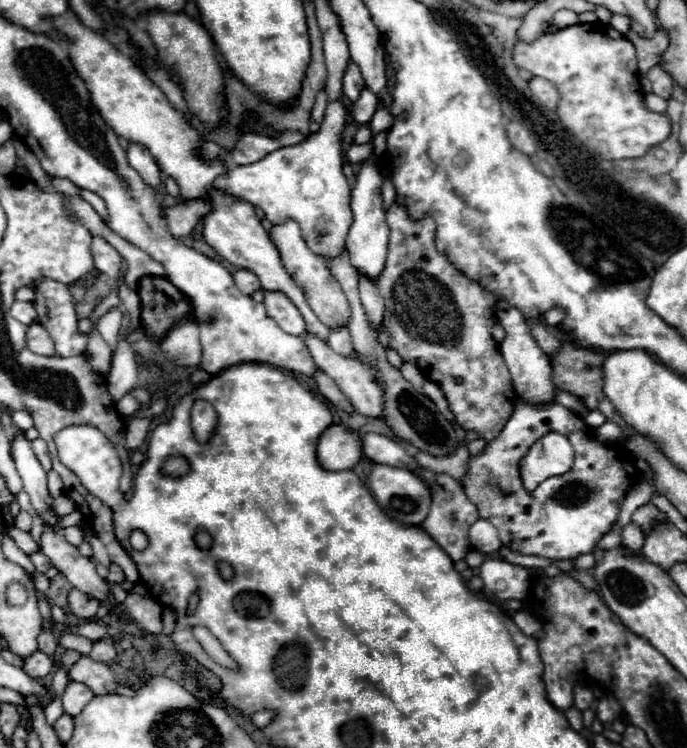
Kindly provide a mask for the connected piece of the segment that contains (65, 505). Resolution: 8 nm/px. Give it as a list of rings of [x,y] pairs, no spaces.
[[[60,496],[60,498],[56,498],[54,504],[52,504],[52,512],[58,514],[58,516],[66,516],[66,514],[70,514],[72,510],[74,510],[74,502],[72,502],[68,496]]]

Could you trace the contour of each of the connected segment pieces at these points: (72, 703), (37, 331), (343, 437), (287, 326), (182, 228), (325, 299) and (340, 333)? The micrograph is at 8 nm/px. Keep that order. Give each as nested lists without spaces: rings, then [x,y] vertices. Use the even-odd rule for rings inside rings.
[[[70,682],[70,684],[66,686],[64,696],[62,696],[64,712],[70,714],[70,716],[78,716],[92,698],[94,698],[94,694],[92,694],[84,684],[74,684],[74,682]]]
[[[36,322],[28,326],[26,344],[34,354],[44,354],[44,356],[54,354],[54,344],[50,344],[50,336],[46,336],[46,330]]]
[[[332,424],[322,432],[316,456],[326,470],[354,468],[362,458],[362,440],[358,432],[348,430],[342,424]]]
[[[266,292],[264,304],[266,304],[268,316],[272,316],[284,332],[300,336],[306,330],[300,310],[282,292]]]
[[[194,198],[166,208],[166,220],[170,220],[170,232],[174,232],[174,236],[186,238],[194,226],[210,212],[212,204],[208,198]]]
[[[286,220],[284,224],[274,224],[270,230],[270,238],[276,244],[276,248],[280,250],[282,262],[288,270],[288,274],[294,278],[294,282],[304,290],[310,308],[314,310],[314,314],[330,328],[330,324],[348,324],[350,318],[350,308],[346,304],[346,296],[338,284],[338,280],[332,276],[328,262],[324,256],[314,254],[300,232],[300,226],[296,220]]]
[[[340,326],[340,328],[332,328],[330,336],[328,336],[328,344],[330,348],[334,348],[334,352],[348,356],[354,348],[352,348],[352,336],[348,326]]]

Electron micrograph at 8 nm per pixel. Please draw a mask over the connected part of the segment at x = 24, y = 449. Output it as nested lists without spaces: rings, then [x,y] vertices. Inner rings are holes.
[[[16,432],[12,438],[12,458],[16,464],[16,470],[24,482],[24,490],[30,496],[32,506],[42,516],[46,524],[56,524],[58,516],[46,516],[46,504],[50,504],[50,494],[46,492],[46,472],[38,464],[38,458],[32,452],[30,440],[24,432]]]

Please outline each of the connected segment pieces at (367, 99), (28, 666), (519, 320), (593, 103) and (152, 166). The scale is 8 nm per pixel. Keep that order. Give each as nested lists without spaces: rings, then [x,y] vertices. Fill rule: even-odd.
[[[362,90],[358,100],[352,104],[352,116],[356,118],[356,122],[368,124],[372,120],[372,114],[376,112],[376,106],[378,106],[378,98],[370,90]]]
[[[34,652],[26,662],[24,662],[24,672],[28,674],[28,676],[32,676],[32,678],[44,678],[44,676],[48,676],[50,672],[52,672],[52,668],[54,668],[54,660],[48,656],[48,654],[44,654],[44,652]]]
[[[504,298],[496,300],[496,320],[502,324],[506,336],[500,344],[502,358],[510,370],[512,384],[516,394],[526,396],[526,400],[554,400],[554,382],[552,382],[552,366],[548,354],[536,344],[536,340],[530,336],[530,328],[522,312],[508,304]]]
[[[594,22],[594,24],[574,24],[562,28],[554,34],[542,34],[534,44],[516,42],[514,46],[514,64],[532,72],[534,76],[546,78],[560,90],[558,118],[566,130],[570,130],[590,152],[598,154],[604,160],[622,160],[644,156],[648,148],[660,144],[670,134],[670,122],[666,114],[654,114],[646,110],[642,102],[642,90],[638,82],[636,66],[636,48],[634,44],[616,32],[612,26]]]
[[[130,142],[126,152],[128,152],[130,166],[142,176],[142,180],[146,180],[146,184],[150,184],[152,188],[158,188],[158,184],[160,184],[160,166],[154,160],[154,156],[150,154],[150,150],[142,144]]]

